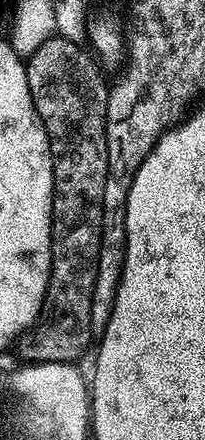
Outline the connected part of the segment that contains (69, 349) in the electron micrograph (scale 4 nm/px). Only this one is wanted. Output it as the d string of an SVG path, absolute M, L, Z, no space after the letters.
M60 36L48 38L40 47L36 48L34 54L25 58L26 74L28 75L28 91L32 91L32 103L44 123L44 131L48 135L50 144L50 154L54 164L54 202L50 212L50 278L46 288L46 298L42 301L42 309L38 312L38 318L33 325L22 334L17 342L16 350L26 363L74 363L77 357L82 357L86 353L86 348L90 345L92 330L90 320L92 319L92 295L94 294L94 284L96 283L96 271L98 270L98 256L100 255L100 239L102 238L102 216L104 215L104 183L108 175L108 147L106 146L106 112L108 111L108 99L110 90L108 81L102 78L102 73L98 70L98 65L85 53L83 46L76 42Z

